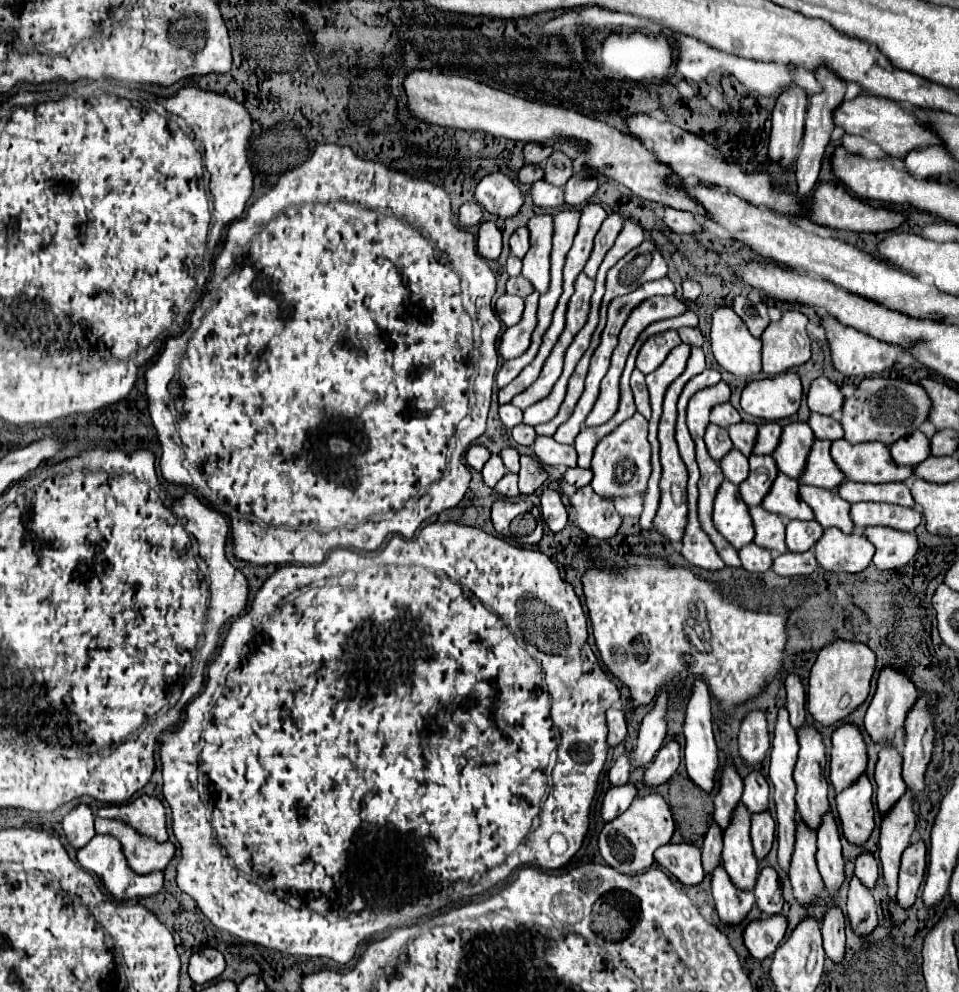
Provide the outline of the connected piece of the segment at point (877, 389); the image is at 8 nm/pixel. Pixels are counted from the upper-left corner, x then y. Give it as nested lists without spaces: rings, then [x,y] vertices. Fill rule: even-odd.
[[[864,378],[856,392],[844,400],[842,406],[842,428],[844,440],[858,444],[858,442],[872,442],[878,440],[886,446],[904,438],[918,430],[922,422],[926,422],[926,414],[930,410],[930,400],[926,400],[926,392],[918,384],[894,380],[894,378]]]

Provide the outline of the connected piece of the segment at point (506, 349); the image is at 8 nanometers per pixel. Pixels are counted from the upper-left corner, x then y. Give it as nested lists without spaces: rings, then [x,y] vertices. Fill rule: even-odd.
[[[532,292],[524,302],[524,314],[522,314],[522,320],[516,324],[516,326],[510,326],[506,328],[506,332],[502,334],[500,338],[500,344],[498,344],[498,352],[504,360],[512,360],[512,358],[518,358],[522,356],[528,346],[530,346],[530,336],[532,336],[532,330],[536,328],[536,308],[538,308],[538,292]]]

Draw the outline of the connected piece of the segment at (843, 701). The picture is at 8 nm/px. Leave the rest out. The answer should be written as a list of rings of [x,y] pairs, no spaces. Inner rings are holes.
[[[834,640],[826,644],[810,670],[808,682],[808,712],[814,722],[830,726],[842,718],[846,718],[858,704],[862,704],[870,690],[870,680],[874,674],[876,656],[866,644],[850,642],[850,640]]]

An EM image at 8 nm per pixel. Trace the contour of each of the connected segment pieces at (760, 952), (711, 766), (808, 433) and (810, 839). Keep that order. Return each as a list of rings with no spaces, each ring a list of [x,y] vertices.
[[[784,914],[750,920],[744,928],[744,944],[756,960],[764,960],[774,954],[786,934],[786,928],[788,920]]]
[[[696,678],[692,682],[692,690],[690,690],[690,698],[686,704],[686,720],[684,720],[684,736],[686,736],[686,770],[688,776],[704,790],[712,790],[714,782],[716,782],[716,774],[718,774],[718,748],[714,742],[714,734],[712,734],[712,694],[710,688],[704,680]]]
[[[790,422],[782,428],[782,440],[772,452],[778,470],[790,478],[798,478],[804,470],[806,456],[814,442],[814,434],[806,422]]]
[[[796,814],[796,842],[790,860],[790,882],[800,904],[812,906],[822,900],[824,884],[816,868],[816,832],[808,830]]]

